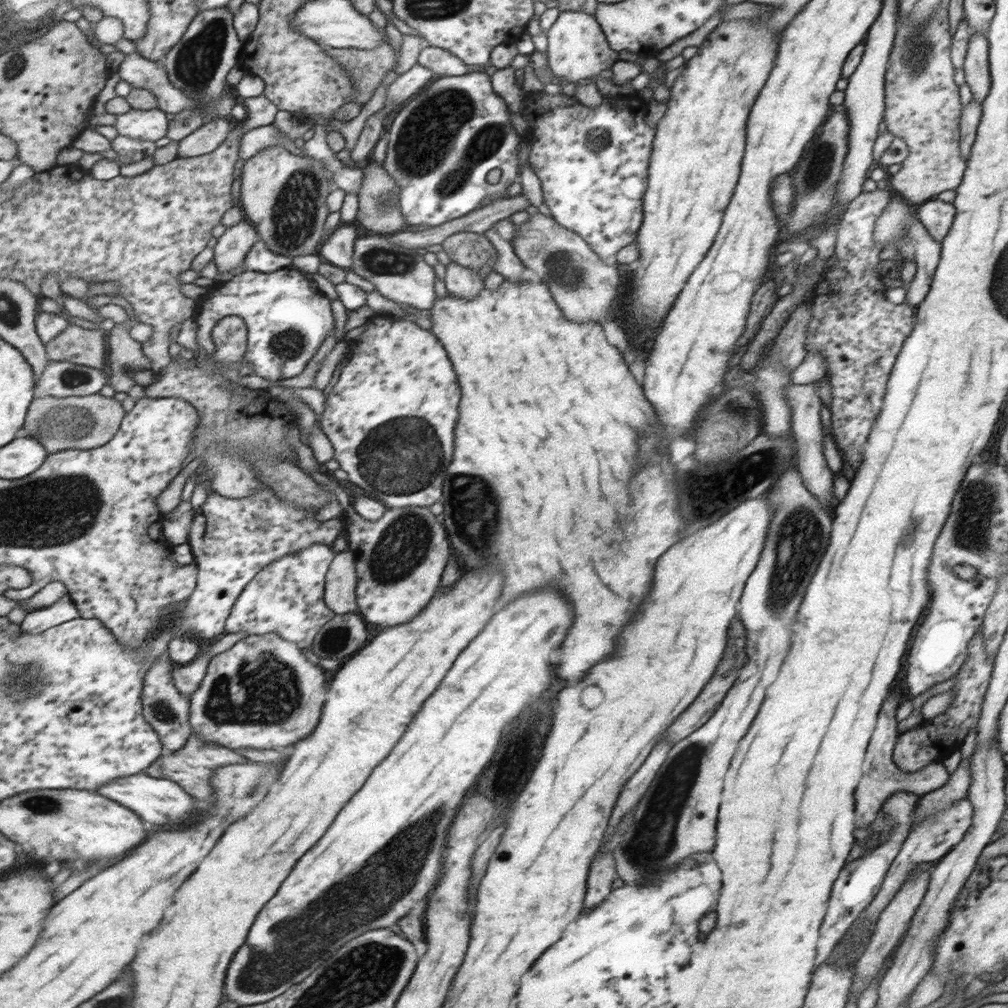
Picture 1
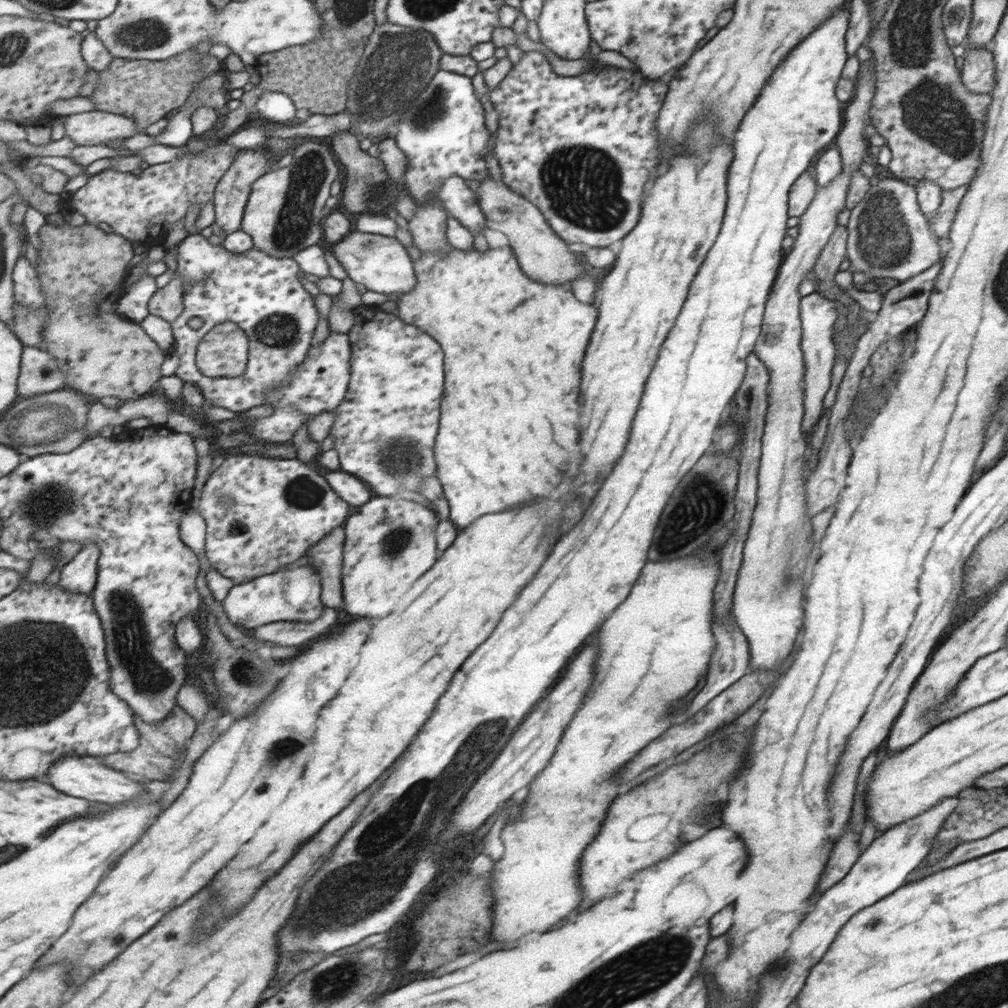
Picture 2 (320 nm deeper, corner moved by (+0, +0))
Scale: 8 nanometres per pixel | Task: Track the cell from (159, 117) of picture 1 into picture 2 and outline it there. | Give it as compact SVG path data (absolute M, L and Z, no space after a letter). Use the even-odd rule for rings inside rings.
M97 109L65 117L64 132L79 146L102 145L139 134L136 132L136 120L131 116Z

